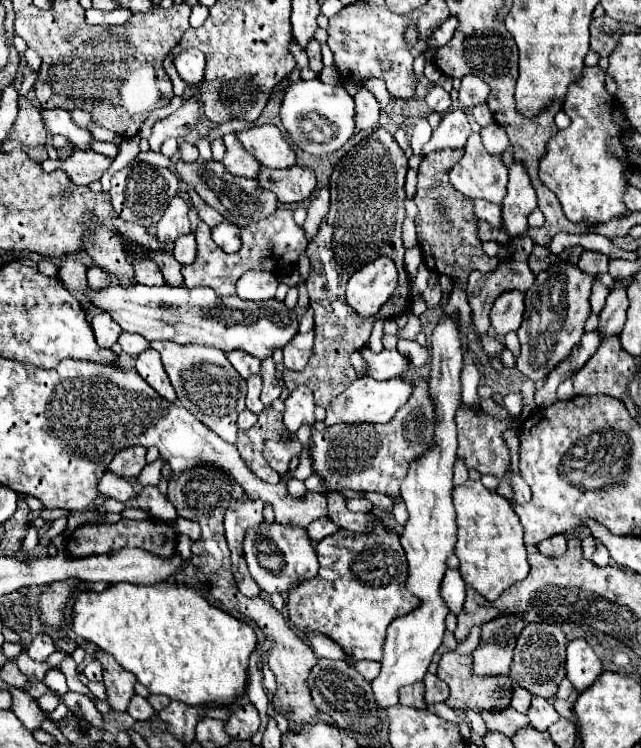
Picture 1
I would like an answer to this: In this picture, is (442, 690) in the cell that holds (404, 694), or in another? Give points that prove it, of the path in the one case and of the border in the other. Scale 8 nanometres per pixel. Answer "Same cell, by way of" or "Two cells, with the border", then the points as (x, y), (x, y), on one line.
Two cells, with the border (423, 680), (426, 687), (424, 702), (427, 706)

